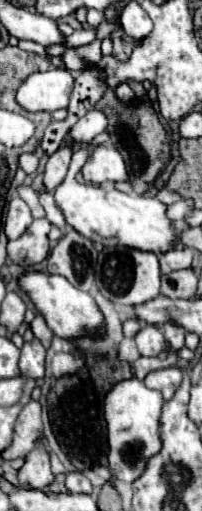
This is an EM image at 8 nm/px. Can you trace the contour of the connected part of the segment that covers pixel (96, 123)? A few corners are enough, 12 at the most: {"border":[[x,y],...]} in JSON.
{"border":[[91,109],[71,127],[73,143],[91,143],[107,115]]}

